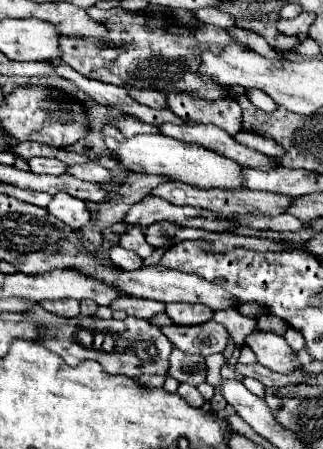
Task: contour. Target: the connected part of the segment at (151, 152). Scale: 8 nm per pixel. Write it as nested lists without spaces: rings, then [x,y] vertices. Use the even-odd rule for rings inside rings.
[[[165,134],[133,136],[119,144],[119,152],[115,156],[119,158],[119,164],[129,168],[131,172],[167,176],[173,182],[183,182],[195,188],[203,188],[203,190],[211,190],[211,188],[239,190],[243,188],[243,168],[231,162],[231,158],[223,158],[221,154],[203,150],[201,146],[195,146],[195,144],[179,142]]]

